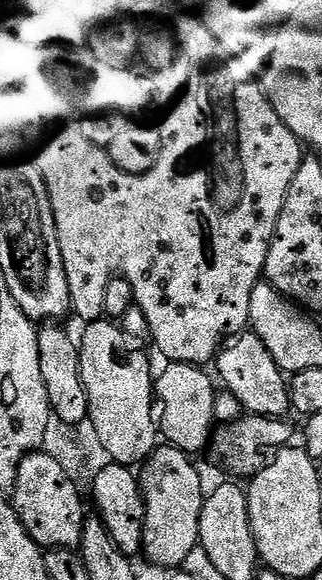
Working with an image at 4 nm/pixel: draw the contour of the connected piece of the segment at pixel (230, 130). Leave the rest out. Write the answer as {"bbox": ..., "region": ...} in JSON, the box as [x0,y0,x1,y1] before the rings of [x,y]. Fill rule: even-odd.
{"bbox":[36,18,304,365],"region":[[[201,18],[180,20],[175,27],[172,27],[172,34],[178,44],[178,56],[172,71],[176,79],[178,74],[177,82],[180,84],[180,90],[164,119],[166,127],[164,126],[162,159],[147,175],[124,173],[112,161],[109,150],[92,145],[92,141],[84,137],[81,126],[78,125],[60,128],[43,145],[42,152],[39,153],[38,159],[36,158],[36,166],[38,172],[44,177],[44,185],[52,201],[52,213],[56,221],[64,273],[68,277],[71,312],[75,316],[78,314],[83,324],[99,322],[104,315],[104,293],[108,293],[108,285],[119,277],[127,279],[134,290],[136,306],[144,313],[144,317],[148,317],[150,339],[162,350],[163,360],[171,363],[210,365],[217,360],[227,340],[241,336],[250,327],[252,289],[256,289],[256,285],[263,278],[270,245],[274,242],[274,236],[278,234],[278,219],[282,216],[290,186],[299,167],[302,166],[304,147],[300,140],[286,128],[284,121],[280,121],[276,109],[272,109],[257,79],[248,73],[248,69],[244,69],[244,65],[237,57],[228,53],[228,49],[224,49],[224,45],[220,45],[220,41],[216,41],[216,37],[212,37],[212,33]]]}

